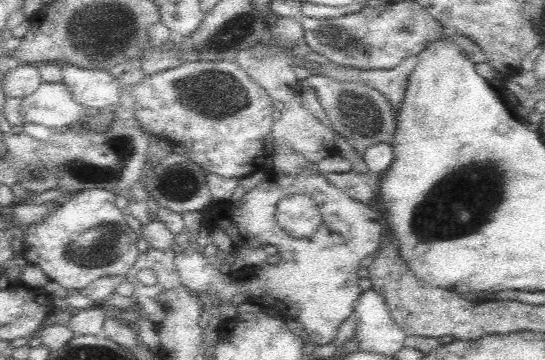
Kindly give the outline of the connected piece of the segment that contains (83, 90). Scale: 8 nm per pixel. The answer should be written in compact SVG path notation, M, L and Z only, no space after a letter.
M69 64L61 65L62 84L70 89L74 101L84 108L105 110L113 108L120 99L120 85L110 71L90 69Z

